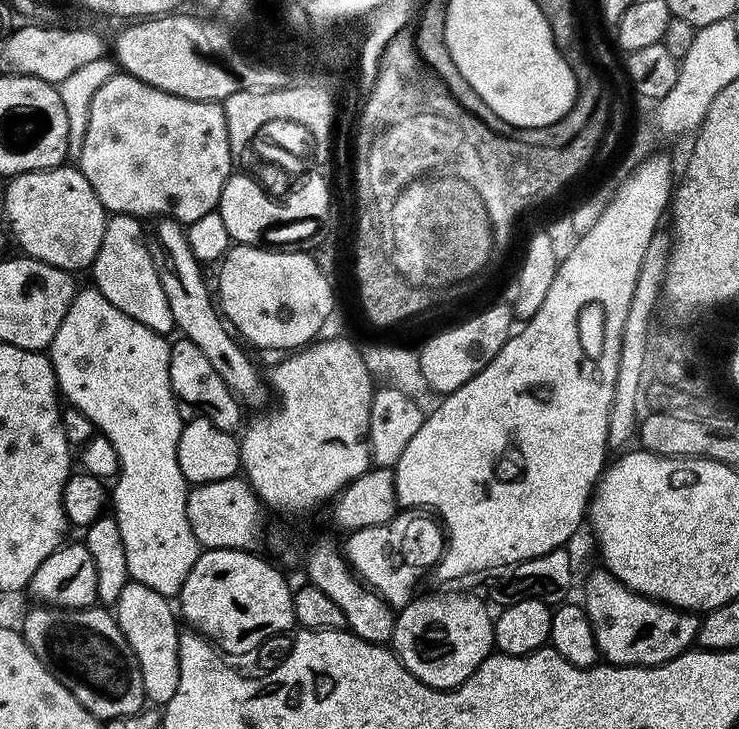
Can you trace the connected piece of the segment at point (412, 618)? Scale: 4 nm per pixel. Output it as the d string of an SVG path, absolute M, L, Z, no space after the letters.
M428 592L425 596L417 595L405 608L399 609L395 613L396 621L394 622L394 630L392 631L392 639L390 647L396 653L396 657L402 662L402 666L406 666L406 670L410 670L410 674L414 674L414 678L418 678L418 682L422 682L431 688L457 688L462 682L466 682L466 678L470 678L470 674L474 674L474 670L478 670L478 666L487 656L493 655L496 639L492 633L494 627L493 613L488 613L488 608L476 596L471 596L468 592Z

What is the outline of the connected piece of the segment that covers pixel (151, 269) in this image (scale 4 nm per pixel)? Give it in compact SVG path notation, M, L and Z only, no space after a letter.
M112 214L107 217L102 246L93 262L90 275L93 276L94 286L122 314L130 314L134 322L142 322L150 330L161 334L173 331L174 325L170 312L170 303L159 281L158 270L152 261L146 236L140 233L141 221L135 216Z

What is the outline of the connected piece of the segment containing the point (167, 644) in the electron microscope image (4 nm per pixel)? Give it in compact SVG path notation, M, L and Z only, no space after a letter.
M130 582L122 590L118 602L114 606L114 615L134 658L138 662L138 670L144 687L144 699L149 705L163 706L174 698L174 690L178 690L178 646L181 629L176 628L178 616L170 605L169 597L158 594L158 590L150 590L150 586Z

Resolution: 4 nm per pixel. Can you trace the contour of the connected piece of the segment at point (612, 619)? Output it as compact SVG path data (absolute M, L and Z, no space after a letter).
M597 568L597 572L590 573L584 580L582 607L590 618L594 642L607 663L625 666L665 664L693 647L700 628L700 620L693 613L631 592L607 568Z

